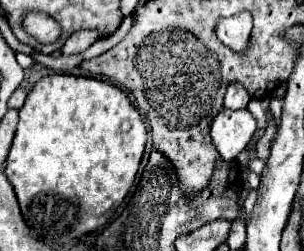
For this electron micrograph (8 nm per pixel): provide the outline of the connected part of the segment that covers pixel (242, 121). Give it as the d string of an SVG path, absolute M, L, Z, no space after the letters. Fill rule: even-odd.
M221 108L211 122L211 140L223 160L235 160L237 154L245 150L255 130L257 122L249 110Z

